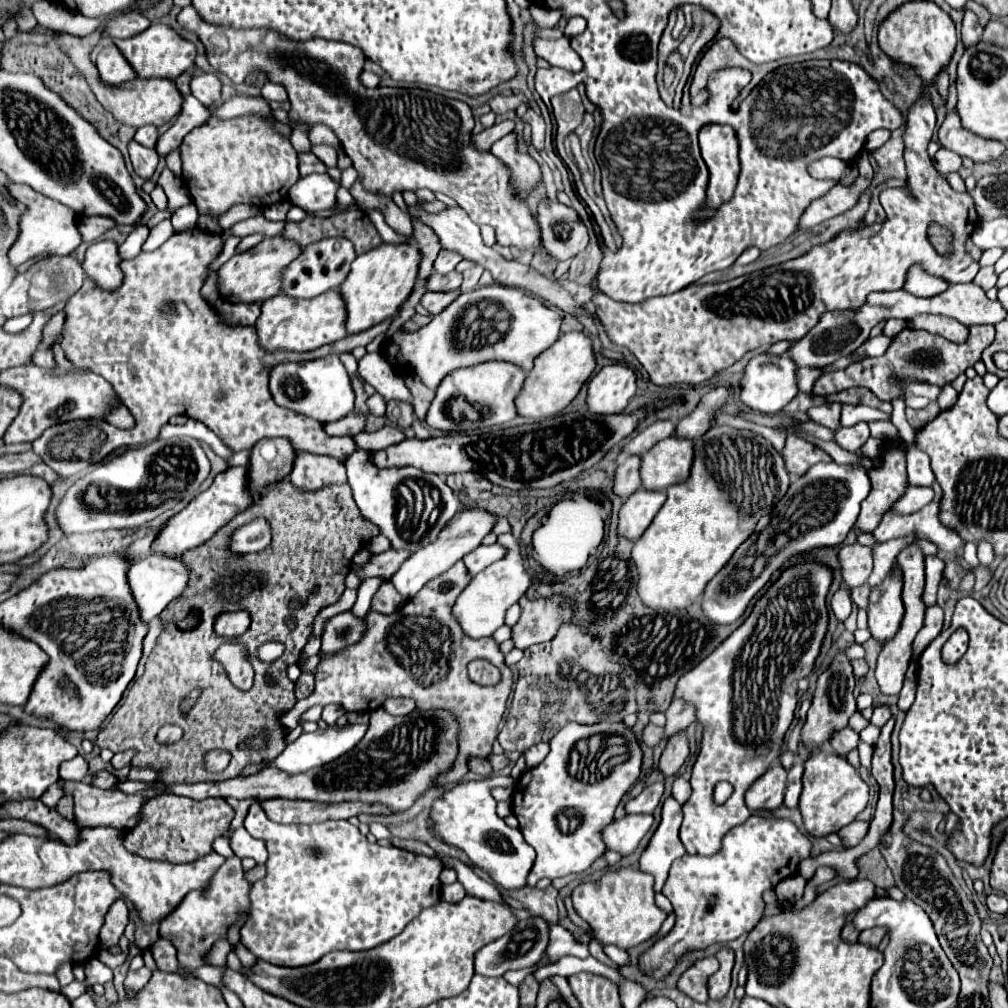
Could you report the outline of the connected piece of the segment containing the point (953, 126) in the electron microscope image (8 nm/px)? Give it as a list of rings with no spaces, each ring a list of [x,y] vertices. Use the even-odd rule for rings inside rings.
[[[955,111],[949,113],[947,119],[943,121],[943,125],[939,129],[939,143],[945,149],[955,151],[959,157],[969,157],[973,163],[993,161],[1005,151],[1003,143],[983,139],[971,131],[965,131],[961,127],[959,115]]]

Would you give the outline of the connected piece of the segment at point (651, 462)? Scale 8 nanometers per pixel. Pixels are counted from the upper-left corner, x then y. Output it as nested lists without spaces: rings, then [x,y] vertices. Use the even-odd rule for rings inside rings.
[[[667,437],[659,441],[651,451],[641,455],[641,489],[647,491],[665,491],[669,485],[677,485],[687,479],[689,469],[691,469],[691,459],[693,459],[693,441],[689,439],[675,439]]]

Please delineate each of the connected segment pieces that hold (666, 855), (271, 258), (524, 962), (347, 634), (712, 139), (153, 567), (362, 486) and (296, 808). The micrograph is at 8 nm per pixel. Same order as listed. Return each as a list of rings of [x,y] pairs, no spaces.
[[[667,797],[661,811],[661,823],[639,859],[639,869],[655,877],[655,891],[661,891],[671,863],[685,853],[685,847],[679,841],[681,821],[681,805],[673,797]]]
[[[265,237],[259,245],[245,253],[235,253],[217,271],[217,291],[231,303],[263,303],[281,293],[281,269],[299,255],[301,247],[297,243],[287,243],[287,239]]]
[[[533,915],[525,921],[517,921],[513,931],[489,943],[475,955],[475,973],[487,975],[487,977],[501,977],[509,969],[533,967],[545,955],[547,945],[549,945],[549,923],[541,915]]]
[[[351,609],[327,619],[323,627],[323,637],[321,637],[321,651],[319,655],[315,655],[315,665],[321,661],[323,655],[337,655],[345,647],[359,643],[365,631],[367,631],[365,617],[363,619],[355,617]]]
[[[705,125],[699,131],[699,147],[701,147],[701,155],[709,167],[709,189],[707,189],[707,207],[705,211],[697,213],[699,219],[703,217],[711,217],[713,209],[719,207],[721,203],[727,203],[733,197],[735,185],[737,185],[737,177],[739,177],[739,143],[737,143],[737,133],[733,127],[729,125]]]
[[[151,553],[149,557],[139,559],[129,567],[127,583],[137,601],[141,621],[149,623],[153,617],[157,617],[167,607],[171,599],[175,599],[175,595],[181,595],[183,587],[187,585],[187,569],[179,557],[165,557],[165,555]]]
[[[357,449],[355,455],[351,455],[351,459],[345,461],[345,467],[347,467],[347,479],[349,479],[349,485],[353,489],[353,497],[355,497],[355,503],[361,511],[361,515],[375,523],[381,531],[381,535],[385,535],[389,541],[391,541],[391,549],[407,549],[411,553],[419,551],[421,547],[425,547],[427,543],[435,541],[437,531],[431,531],[423,537],[423,541],[409,541],[407,537],[403,537],[403,531],[399,529],[397,525],[397,507],[399,507],[399,485],[405,483],[407,479],[411,477],[419,477],[419,473],[411,467],[403,467],[403,469],[377,469],[373,467],[369,461],[367,461],[367,451],[363,449]]]
[[[279,797],[261,801],[261,807],[275,823],[321,823],[327,819],[349,819],[359,813],[391,813],[387,807],[363,807],[363,803],[317,803]]]

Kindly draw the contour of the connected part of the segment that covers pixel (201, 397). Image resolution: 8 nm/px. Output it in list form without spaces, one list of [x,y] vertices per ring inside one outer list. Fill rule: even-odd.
[[[195,227],[173,233],[159,249],[139,253],[135,259],[123,261],[125,283],[119,291],[99,291],[99,287],[87,279],[87,283],[67,301],[67,329],[61,339],[65,357],[71,363],[77,363],[77,367],[87,367],[89,371],[105,377],[123,399],[123,405],[129,411],[137,411],[139,425],[135,429],[117,429],[101,419],[79,419],[49,427],[37,441],[33,441],[33,453],[37,453],[57,475],[77,475],[89,465],[103,461],[119,447],[151,443],[171,415],[187,415],[205,423],[233,451],[251,449],[257,441],[269,437],[285,437],[293,449],[335,457],[339,461],[347,459],[355,451],[355,441],[351,437],[329,437],[325,435],[323,425],[315,423],[315,419],[307,419],[305,415],[279,407],[273,401],[269,393],[269,373],[279,363],[297,359],[297,355],[267,355],[267,351],[259,351],[255,343],[255,327],[223,325],[217,313],[201,297],[199,289],[207,279],[207,265],[219,255],[219,251],[219,235],[211,235]]]

